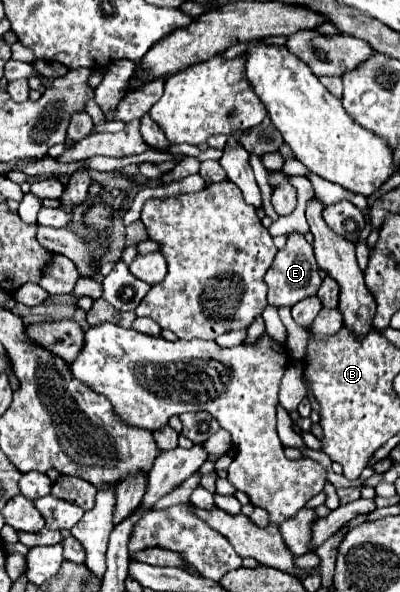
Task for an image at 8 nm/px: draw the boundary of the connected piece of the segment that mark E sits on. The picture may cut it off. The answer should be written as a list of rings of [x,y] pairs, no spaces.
[[[288,234],[286,246],[278,250],[264,280],[268,284],[268,304],[272,306],[294,306],[296,302],[314,296],[322,284],[322,278],[318,274],[318,264],[312,252],[312,244],[308,244],[300,234]]]

